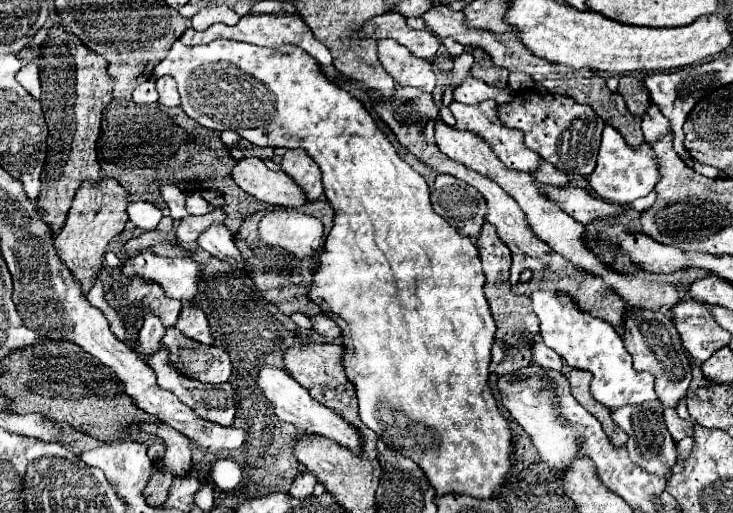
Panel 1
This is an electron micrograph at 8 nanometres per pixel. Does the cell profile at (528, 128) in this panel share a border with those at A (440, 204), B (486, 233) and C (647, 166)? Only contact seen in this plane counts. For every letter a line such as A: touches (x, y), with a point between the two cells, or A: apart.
A: apart
B: apart
C: touches (597, 152)

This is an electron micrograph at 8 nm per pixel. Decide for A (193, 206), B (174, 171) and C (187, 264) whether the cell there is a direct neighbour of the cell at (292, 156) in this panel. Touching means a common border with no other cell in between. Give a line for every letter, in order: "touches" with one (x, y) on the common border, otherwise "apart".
A: apart
B: apart
C: apart

